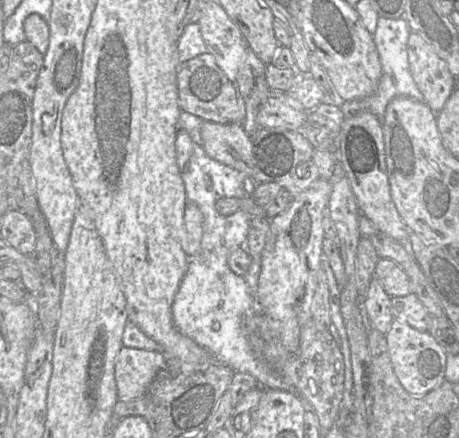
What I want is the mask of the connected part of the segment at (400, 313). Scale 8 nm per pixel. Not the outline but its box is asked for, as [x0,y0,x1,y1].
[391,293,434,332]

